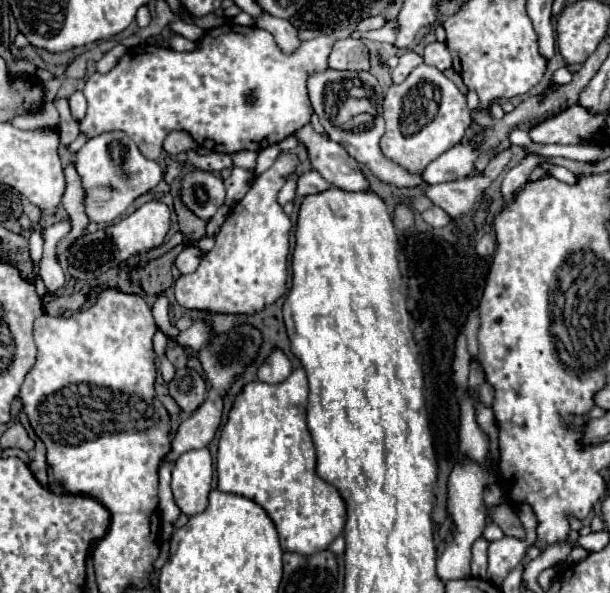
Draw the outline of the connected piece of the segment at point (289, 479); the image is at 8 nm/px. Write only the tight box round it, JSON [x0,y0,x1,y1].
[216,369,346,555]

